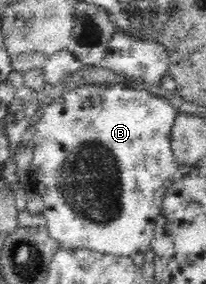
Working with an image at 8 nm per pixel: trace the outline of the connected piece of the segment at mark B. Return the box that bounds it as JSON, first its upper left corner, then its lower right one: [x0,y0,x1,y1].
[29,84,180,256]

